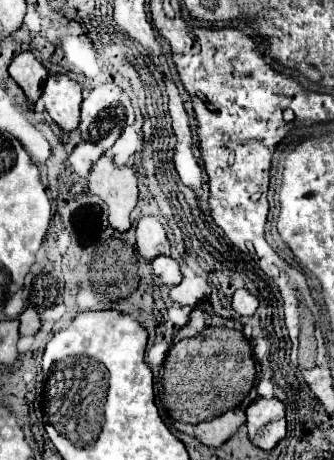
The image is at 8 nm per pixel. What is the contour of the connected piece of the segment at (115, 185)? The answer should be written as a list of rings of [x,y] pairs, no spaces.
[[[101,156],[89,174],[89,190],[95,190],[95,186],[97,196],[109,206],[109,224],[119,232],[127,232],[131,228],[131,210],[137,204],[133,170],[115,166],[109,156]]]

